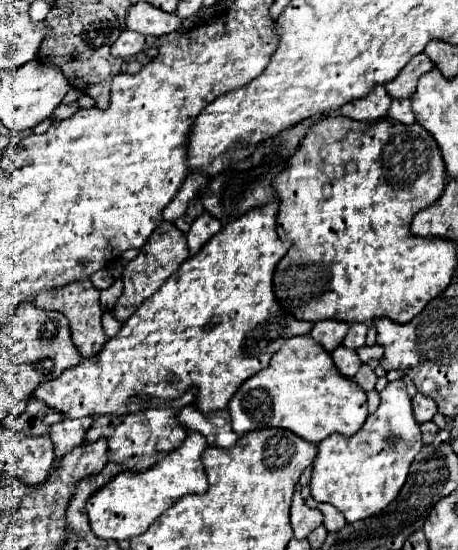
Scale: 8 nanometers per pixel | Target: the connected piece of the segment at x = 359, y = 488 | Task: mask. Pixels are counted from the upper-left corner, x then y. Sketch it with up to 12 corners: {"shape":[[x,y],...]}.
{"shape":[[406,383],[320,441],[312,497],[348,523],[398,497],[420,447]]}

